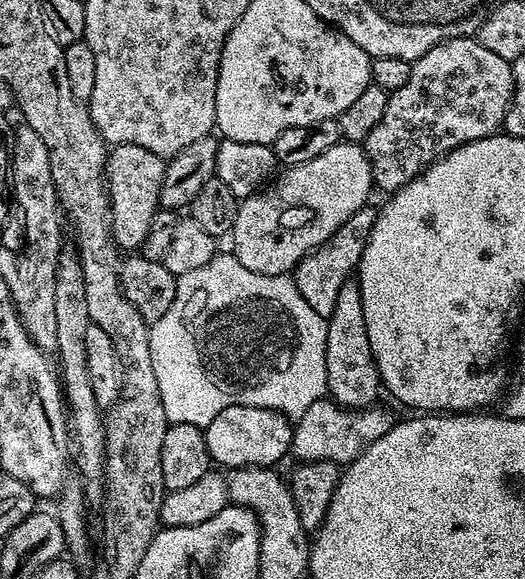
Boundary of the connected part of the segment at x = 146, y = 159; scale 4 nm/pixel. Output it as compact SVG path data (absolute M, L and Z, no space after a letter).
M118 144L109 151L108 161L104 167L104 180L108 183L108 203L112 210L112 237L116 239L116 247L120 250L136 250L141 247L150 232L151 219L160 208L160 195L164 181L165 157L154 154L150 150L142 150L142 146Z

